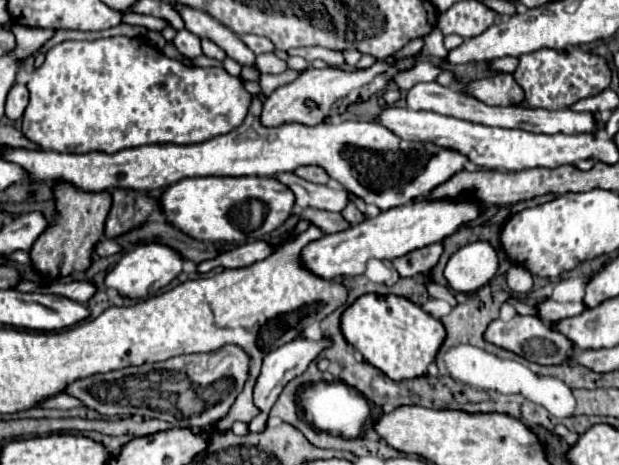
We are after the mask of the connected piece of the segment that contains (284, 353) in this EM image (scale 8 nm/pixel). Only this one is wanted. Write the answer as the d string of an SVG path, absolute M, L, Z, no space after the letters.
M299 337L299 339L291 341L291 343L285 343L285 345L279 347L277 351L271 351L271 353L263 359L261 375L259 375L259 379L257 379L255 393L253 393L253 401L255 401L255 405L261 409L261 413L249 423L249 429L251 429L251 431L263 431L263 429L265 429L269 409L273 407L273 403L277 401L277 397L281 395L283 387L285 387L289 381L293 381L295 377L303 375L303 373L307 371L309 363L315 361L315 359L321 355L321 351L327 349L327 347L331 347L331 345L333 345L333 341L331 341L329 337L321 337L321 339L317 339L317 341L311 341L311 339L307 339L307 337Z

